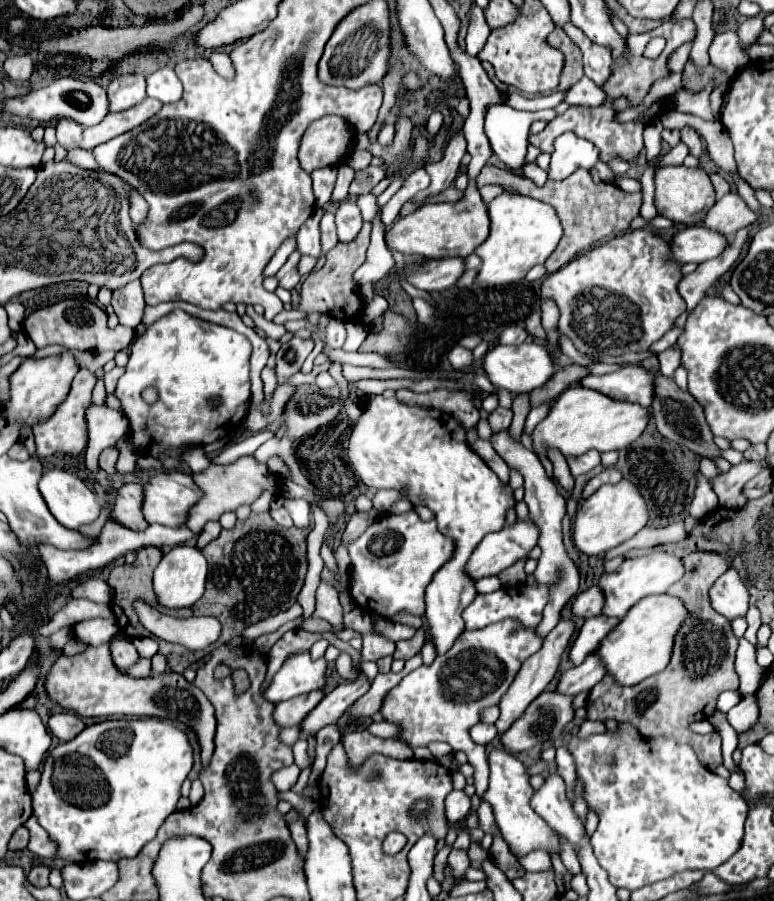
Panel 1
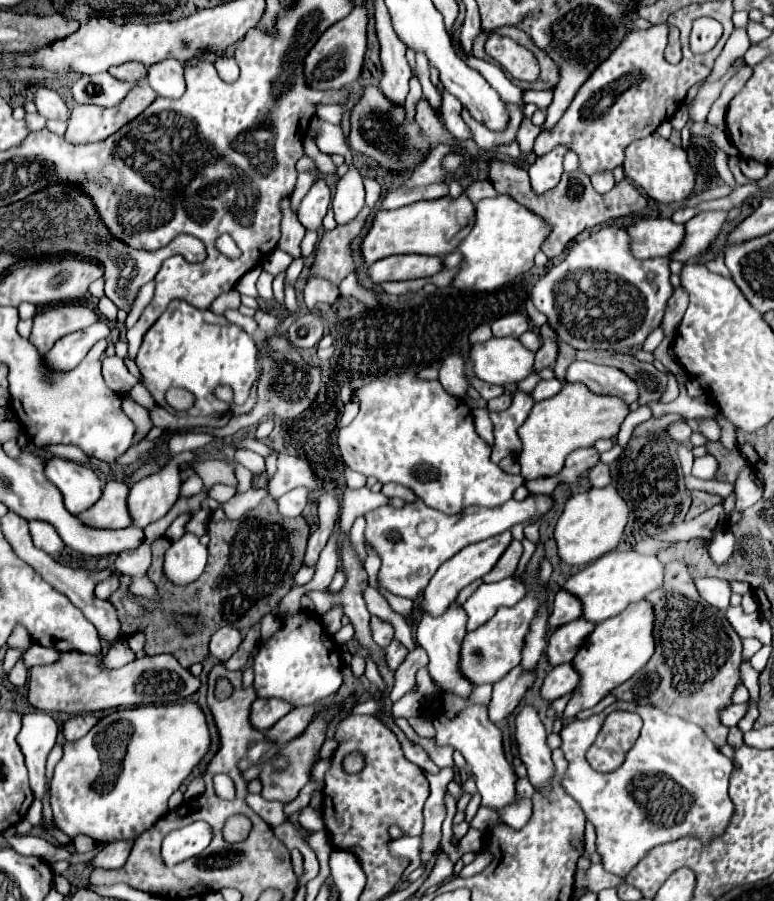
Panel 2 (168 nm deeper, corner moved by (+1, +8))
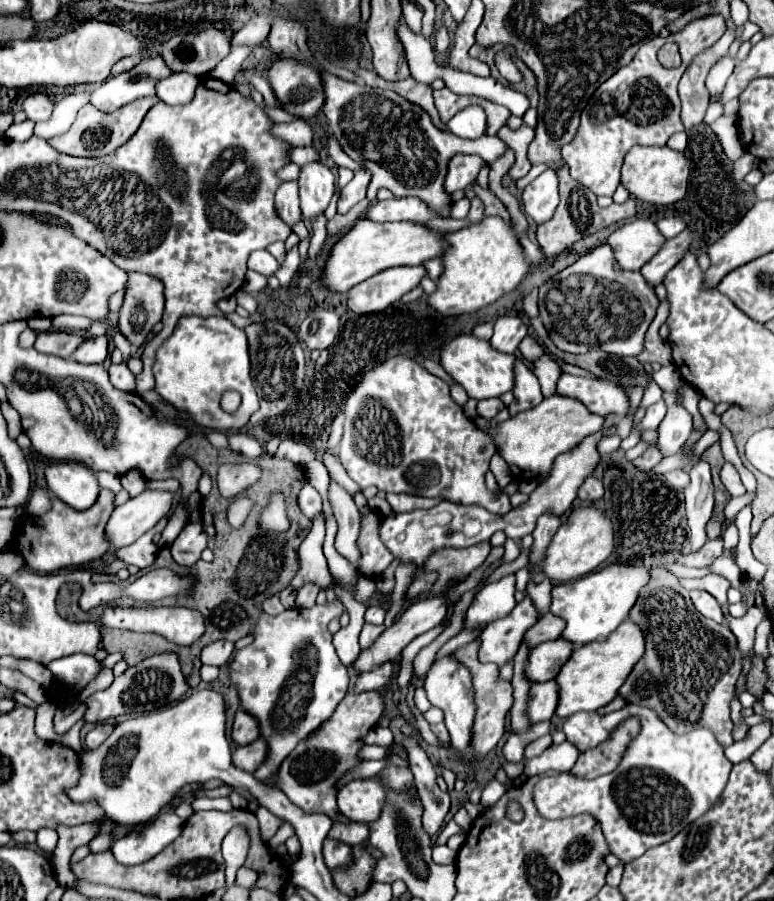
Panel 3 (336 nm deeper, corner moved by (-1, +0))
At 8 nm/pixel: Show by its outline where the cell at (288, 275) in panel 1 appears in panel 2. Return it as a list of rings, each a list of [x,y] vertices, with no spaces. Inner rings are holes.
[[[289,197],[281,201],[281,213],[283,213],[283,219],[281,219],[281,239],[279,239],[277,247],[287,251],[287,253],[291,253],[293,257],[301,257],[299,243],[301,243],[301,239],[305,235],[305,227],[301,227],[297,215],[293,213]]]

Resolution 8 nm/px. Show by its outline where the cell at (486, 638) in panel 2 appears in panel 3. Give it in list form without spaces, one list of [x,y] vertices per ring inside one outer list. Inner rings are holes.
[[[525,597],[511,615],[489,623],[479,635],[479,661],[481,663],[495,663],[503,667],[513,659],[519,649],[519,643],[529,627],[537,623],[535,607],[529,597]]]

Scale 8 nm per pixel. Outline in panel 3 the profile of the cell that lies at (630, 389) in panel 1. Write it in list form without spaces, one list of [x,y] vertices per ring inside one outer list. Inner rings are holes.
[[[561,375],[557,381],[557,393],[563,397],[579,399],[591,413],[625,417],[629,411],[629,395],[607,379],[589,379],[575,375]]]

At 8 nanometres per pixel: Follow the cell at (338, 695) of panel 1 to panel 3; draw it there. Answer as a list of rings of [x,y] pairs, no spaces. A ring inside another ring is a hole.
[[[259,737],[255,743],[251,745],[243,745],[243,747],[237,747],[237,751],[233,753],[233,763],[235,767],[247,771],[247,773],[255,773],[257,767],[261,767],[265,763],[269,755],[269,745],[267,745],[267,739]]]

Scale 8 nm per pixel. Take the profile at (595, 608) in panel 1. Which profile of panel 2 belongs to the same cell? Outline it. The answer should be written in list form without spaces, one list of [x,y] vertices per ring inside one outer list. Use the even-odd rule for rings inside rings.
[[[559,591],[553,601],[553,613],[549,617],[549,627],[561,627],[573,619],[581,617],[581,603],[577,597],[569,595],[567,591]]]

